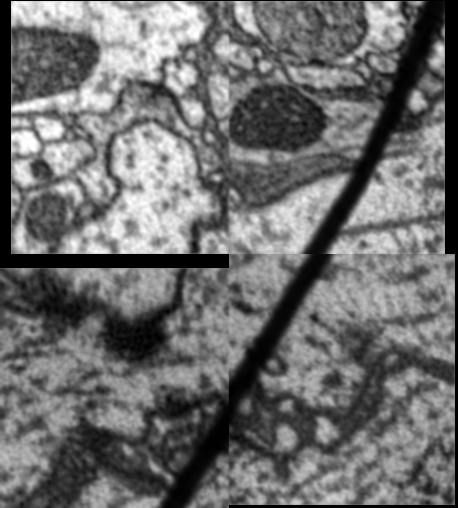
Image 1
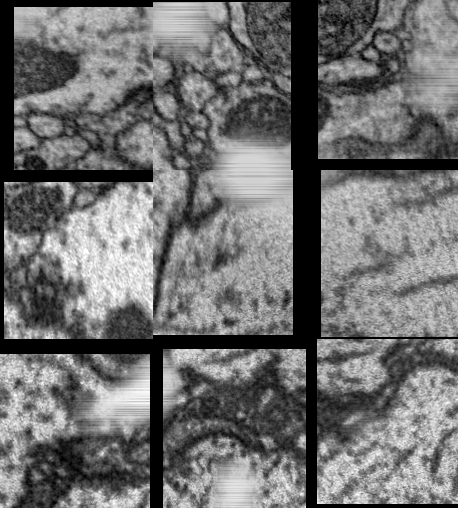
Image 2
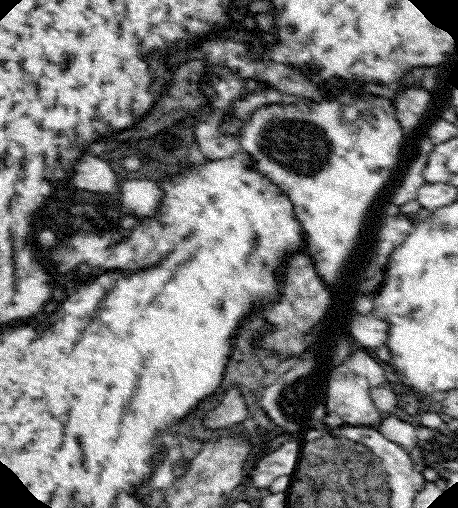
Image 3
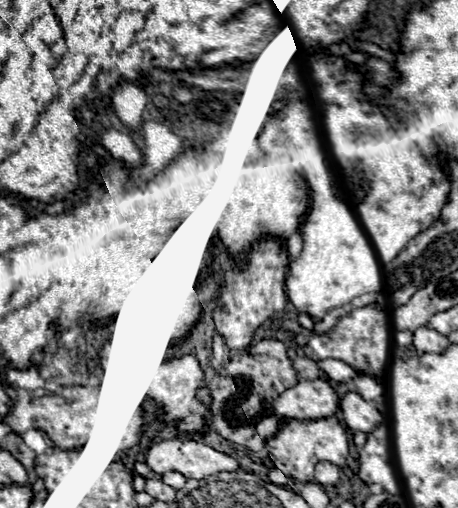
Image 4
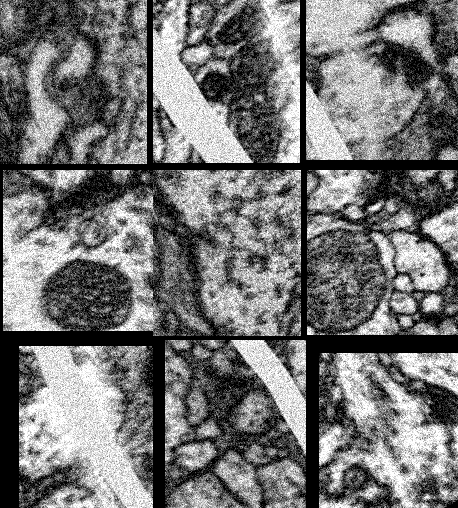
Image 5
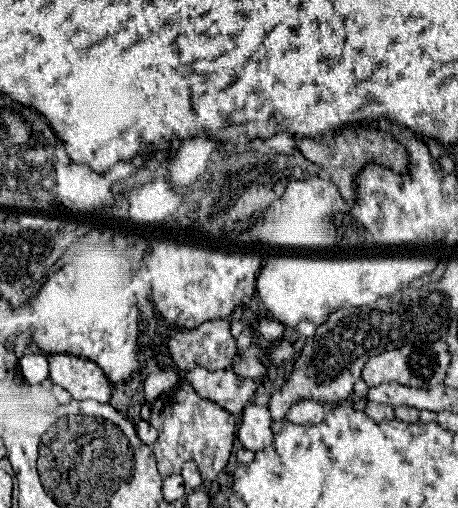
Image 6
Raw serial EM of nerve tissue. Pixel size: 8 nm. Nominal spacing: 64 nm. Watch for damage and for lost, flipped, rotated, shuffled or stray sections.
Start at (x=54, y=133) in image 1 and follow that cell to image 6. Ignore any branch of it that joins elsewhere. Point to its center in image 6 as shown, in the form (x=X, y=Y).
(x=379, y=412)

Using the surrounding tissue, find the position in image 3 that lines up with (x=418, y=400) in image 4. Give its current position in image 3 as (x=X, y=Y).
(x=448, y=253)

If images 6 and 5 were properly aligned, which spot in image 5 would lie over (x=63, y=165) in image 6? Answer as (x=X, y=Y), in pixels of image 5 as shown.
(x=399, y=393)

